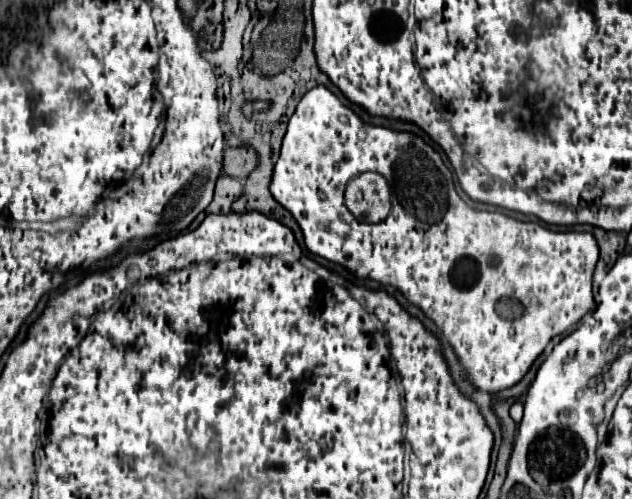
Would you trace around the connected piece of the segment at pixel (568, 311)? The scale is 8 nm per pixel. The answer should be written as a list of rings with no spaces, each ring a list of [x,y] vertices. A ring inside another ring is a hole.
[[[324,86],[312,88],[298,102],[282,140],[270,192],[292,212],[312,254],[342,264],[358,278],[394,284],[412,304],[420,306],[452,344],[460,364],[478,390],[496,394],[518,384],[554,336],[566,332],[584,314],[596,308],[592,298],[592,272],[598,262],[598,244],[592,234],[552,232],[536,222],[520,222],[500,212],[470,208],[456,194],[452,172],[430,144],[410,132],[394,132],[364,124]],[[388,162],[392,162],[394,172],[398,164],[398,174],[394,174],[392,180]],[[366,170],[376,170],[388,178],[394,206],[384,222],[346,222],[346,206],[342,202],[344,188],[350,178]],[[502,298],[512,302],[496,306]]]

